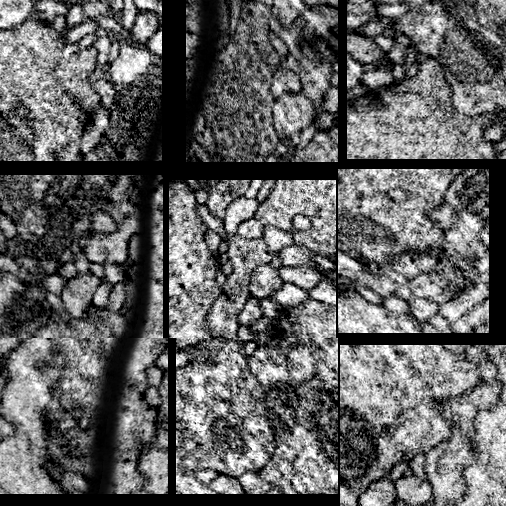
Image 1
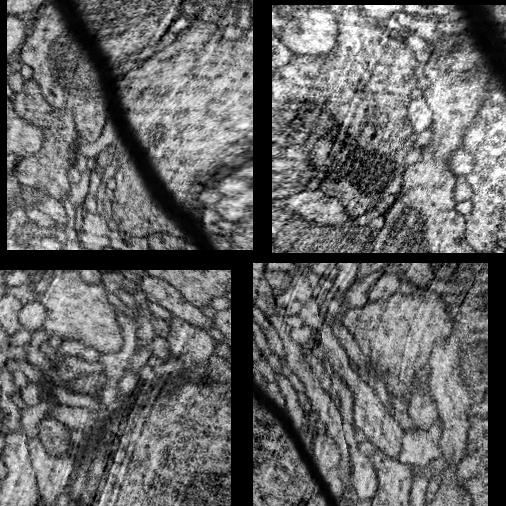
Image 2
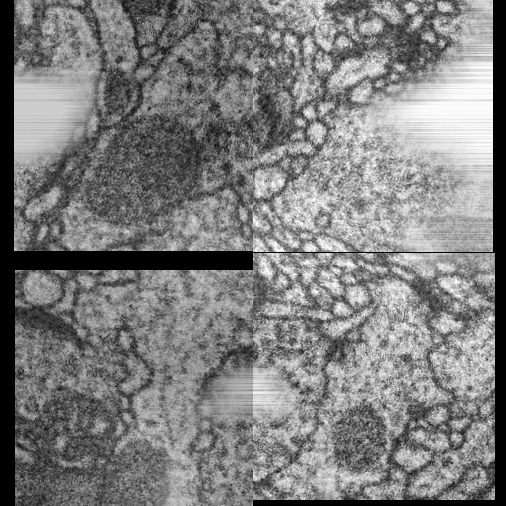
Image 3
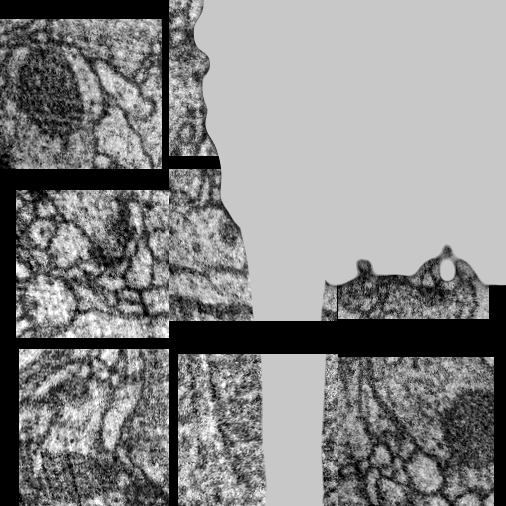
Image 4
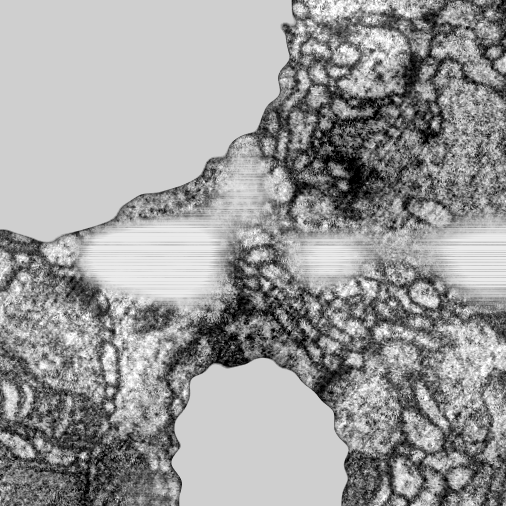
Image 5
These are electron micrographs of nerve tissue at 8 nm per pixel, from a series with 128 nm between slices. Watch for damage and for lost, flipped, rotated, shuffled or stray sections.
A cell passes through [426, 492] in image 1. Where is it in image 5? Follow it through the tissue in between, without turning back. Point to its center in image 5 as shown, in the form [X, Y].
[406, 480]

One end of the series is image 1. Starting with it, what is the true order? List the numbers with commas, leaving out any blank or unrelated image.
1, 3, 5, 2, 4

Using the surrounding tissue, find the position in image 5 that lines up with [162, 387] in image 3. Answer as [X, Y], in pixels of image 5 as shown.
[145, 384]

